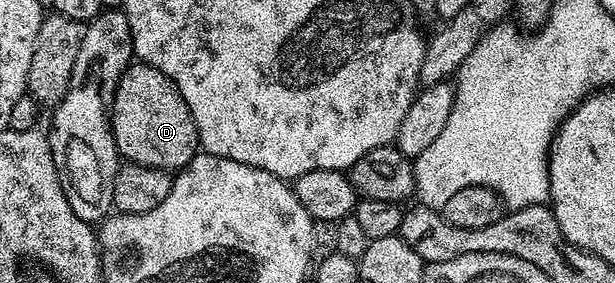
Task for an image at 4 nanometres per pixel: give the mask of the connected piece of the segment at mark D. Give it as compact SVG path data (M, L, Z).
M135 61L126 67L108 113L114 143L127 163L177 172L199 153L198 129L178 85L147 62Z

